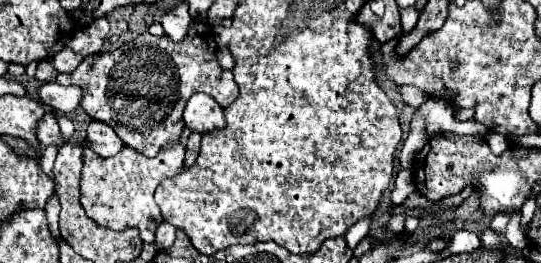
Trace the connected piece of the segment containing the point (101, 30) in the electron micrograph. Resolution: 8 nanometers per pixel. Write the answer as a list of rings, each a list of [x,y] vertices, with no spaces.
[[[101,17],[95,23],[91,23],[89,27],[73,31],[67,47],[71,47],[73,51],[77,51],[83,57],[99,53],[101,47],[103,47],[103,43],[105,43],[107,31],[109,31],[109,21],[105,17]]]

